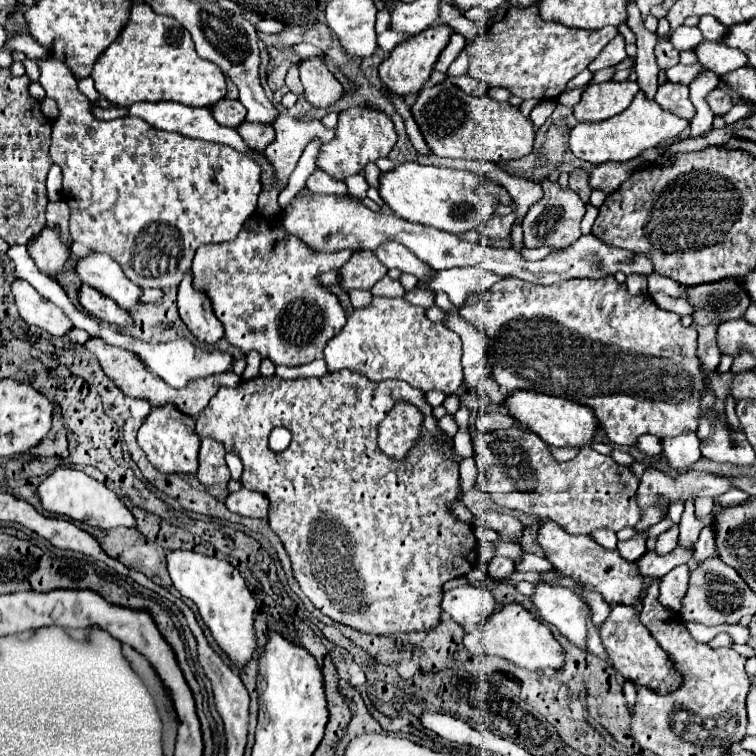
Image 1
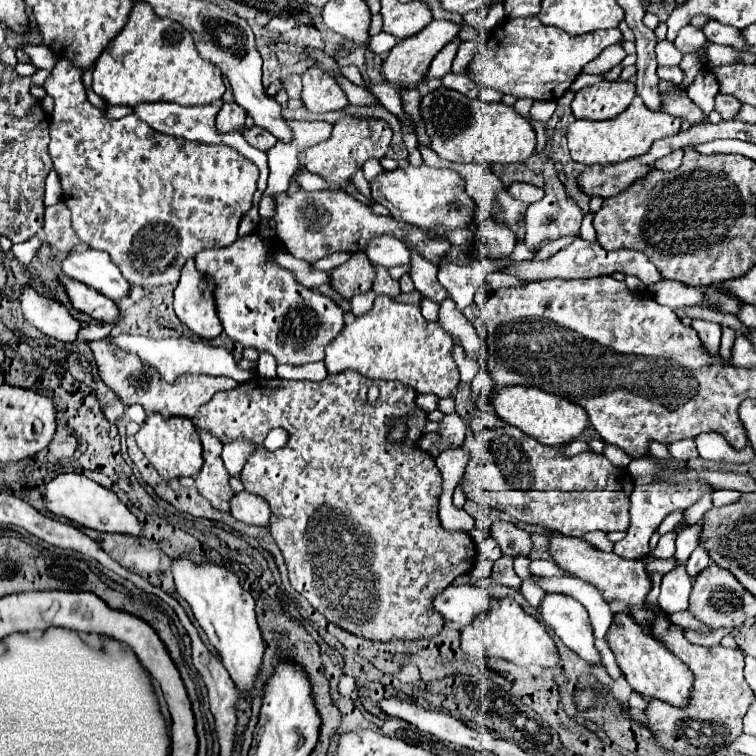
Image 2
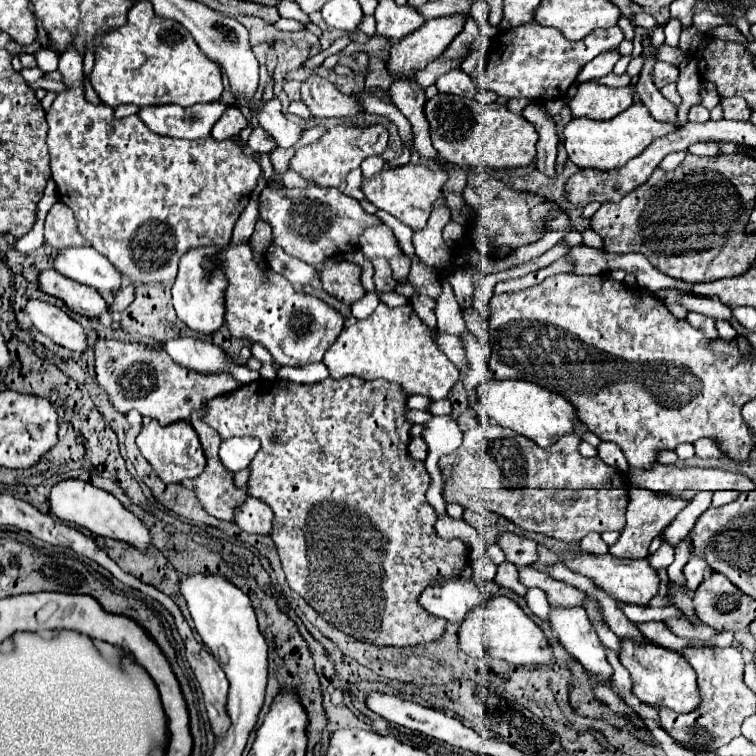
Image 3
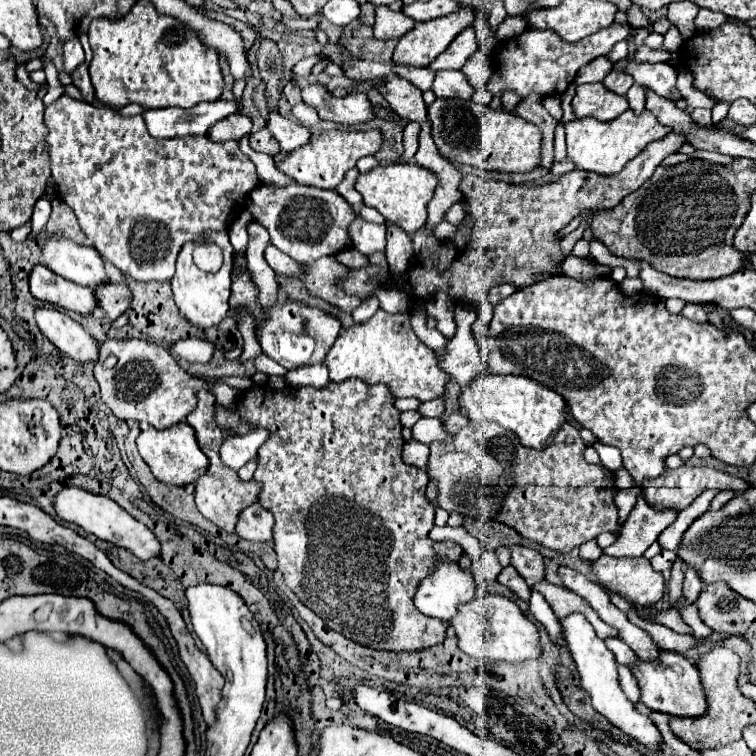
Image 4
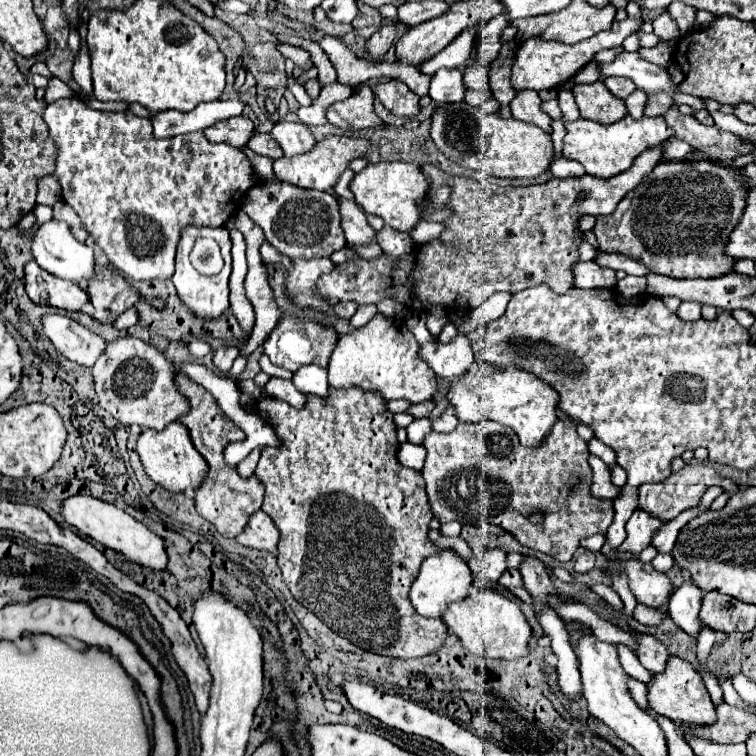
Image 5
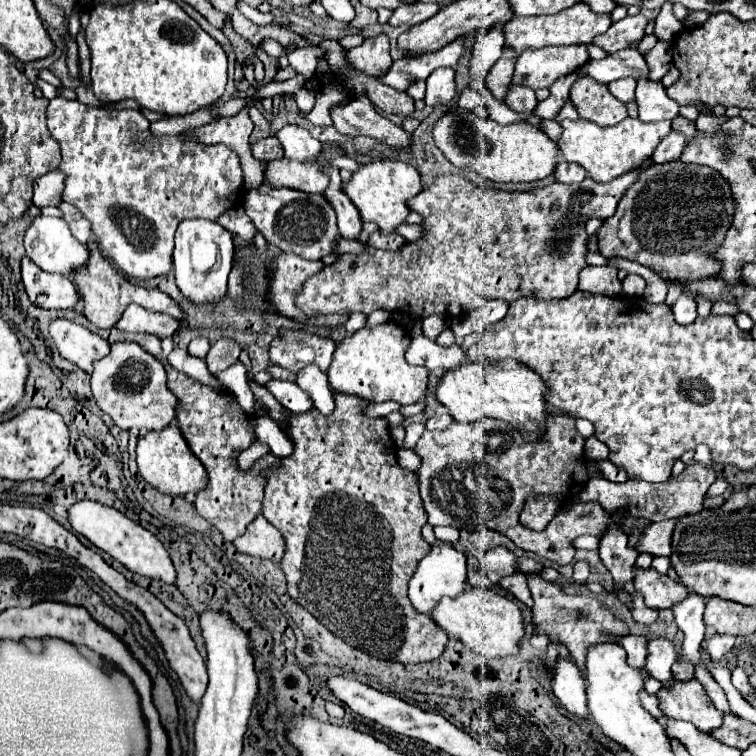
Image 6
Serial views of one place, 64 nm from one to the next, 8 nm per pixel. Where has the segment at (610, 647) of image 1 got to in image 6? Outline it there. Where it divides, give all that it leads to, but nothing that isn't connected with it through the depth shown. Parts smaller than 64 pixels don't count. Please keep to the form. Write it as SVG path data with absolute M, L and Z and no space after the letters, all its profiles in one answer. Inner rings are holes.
M696 678L690 682L674 680L670 690L662 688L658 692L658 700L666 718L692 722L704 734L714 732L724 722L724 714L712 706L712 700Z

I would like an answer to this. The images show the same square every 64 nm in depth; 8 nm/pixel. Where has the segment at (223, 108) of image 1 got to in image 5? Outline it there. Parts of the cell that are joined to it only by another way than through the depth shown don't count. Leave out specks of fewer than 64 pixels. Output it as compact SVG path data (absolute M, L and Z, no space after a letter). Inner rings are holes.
M240 114L236 118L228 118L228 120L222 120L218 124L208 126L204 130L204 136L210 142L224 142L224 144L230 144L230 146L242 150L248 144L252 130L254 130L252 120L244 114Z

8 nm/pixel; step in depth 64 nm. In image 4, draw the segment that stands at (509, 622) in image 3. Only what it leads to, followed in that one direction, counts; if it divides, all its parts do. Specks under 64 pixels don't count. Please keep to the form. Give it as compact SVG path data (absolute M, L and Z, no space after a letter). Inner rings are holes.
M488 592L480 598L474 598L468 604L458 606L458 614L450 620L450 626L456 630L460 650L474 658L522 662L522 660L538 658L542 654L536 626L522 614L516 602L500 594Z

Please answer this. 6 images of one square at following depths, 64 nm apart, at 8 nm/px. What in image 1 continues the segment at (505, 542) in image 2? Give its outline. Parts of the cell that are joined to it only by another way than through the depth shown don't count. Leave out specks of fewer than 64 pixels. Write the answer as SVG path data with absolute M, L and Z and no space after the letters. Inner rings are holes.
M488 512L484 516L484 524L488 524L492 530L496 530L502 542L520 542L522 540L524 526L512 514Z

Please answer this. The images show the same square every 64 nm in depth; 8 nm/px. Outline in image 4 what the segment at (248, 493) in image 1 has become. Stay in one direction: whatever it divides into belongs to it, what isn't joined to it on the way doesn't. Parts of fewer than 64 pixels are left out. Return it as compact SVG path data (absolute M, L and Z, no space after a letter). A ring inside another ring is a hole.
M260 504L248 506L240 514L240 524L236 526L236 534L250 542L272 542L274 534L274 518L268 510L264 510Z

